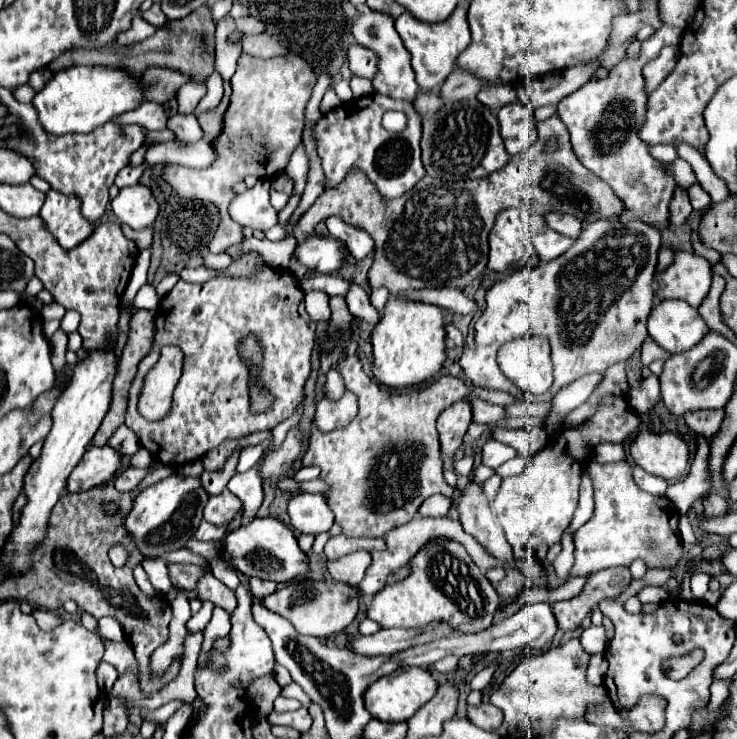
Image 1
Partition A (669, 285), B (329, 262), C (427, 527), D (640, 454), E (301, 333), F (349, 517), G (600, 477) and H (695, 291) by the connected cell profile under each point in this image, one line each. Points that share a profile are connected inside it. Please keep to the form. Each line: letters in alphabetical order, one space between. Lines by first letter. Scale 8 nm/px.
A H
B
C
D
E
F
G

